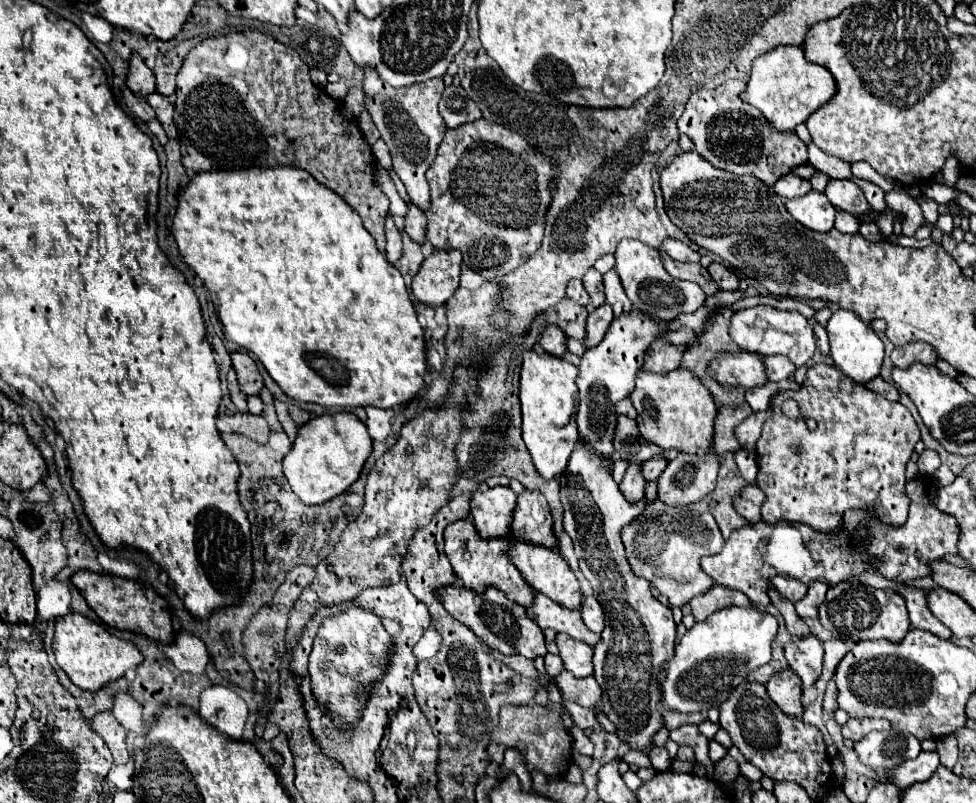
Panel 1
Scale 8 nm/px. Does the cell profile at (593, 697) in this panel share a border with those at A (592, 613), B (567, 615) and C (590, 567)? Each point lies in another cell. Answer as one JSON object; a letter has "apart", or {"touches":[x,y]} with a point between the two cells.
{"A":"apart","B":"apart","C":{"touches":[599,687]}}

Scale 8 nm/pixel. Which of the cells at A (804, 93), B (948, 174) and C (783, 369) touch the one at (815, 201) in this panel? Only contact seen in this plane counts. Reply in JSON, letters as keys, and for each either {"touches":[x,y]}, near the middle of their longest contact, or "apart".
{"A":"apart","B":"apart","C":"apart"}

